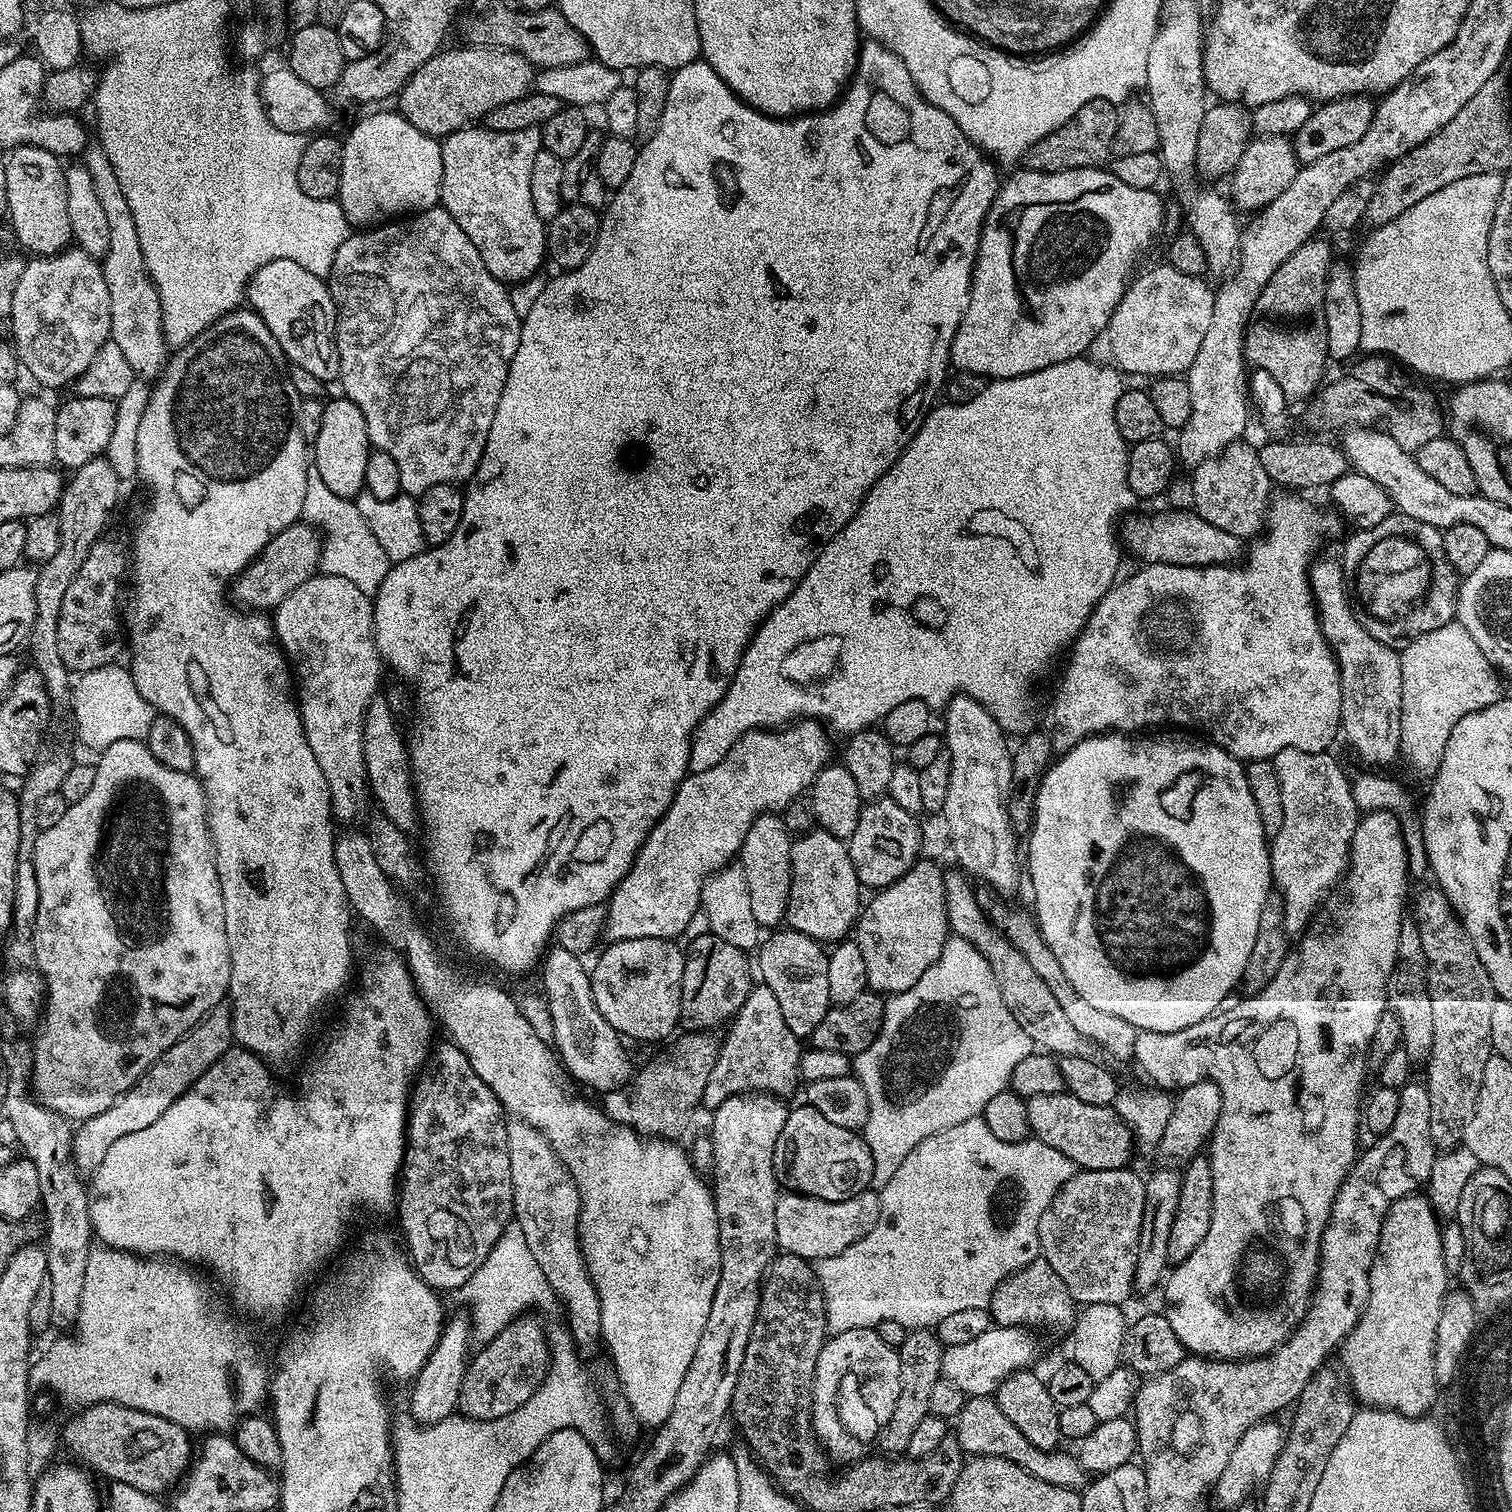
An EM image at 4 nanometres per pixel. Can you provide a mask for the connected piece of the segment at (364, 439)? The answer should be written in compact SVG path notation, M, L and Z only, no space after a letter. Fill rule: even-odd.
M347 398L328 400L324 406L321 426L314 432L316 438L316 456L314 452L314 467L322 474L322 482L334 490L342 498L351 500L364 491L366 478L366 458L370 451L366 418L362 418L362 410L356 403Z

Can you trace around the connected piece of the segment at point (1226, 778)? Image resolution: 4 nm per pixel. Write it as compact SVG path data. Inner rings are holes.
M1111 731L1098 736L1087 736L1082 742L1069 748L1049 767L1040 780L1040 789L1036 795L1036 814L1032 818L1030 835L1027 837L1029 840L1028 856L1026 852L1026 876L1027 879L1028 876L1032 879L1032 896L1036 899L1034 917L1036 923L1040 925L1040 933L1046 946L1058 958L1058 963L1062 966L1062 971L1066 973L1070 986L1074 986L1074 990L1078 990L1078 994L1082 994L1082 998L1086 998L1086 1002L1090 1002L1090 1006L1094 1006L1094 1010L1102 1010L1106 1014L1118 1014L1118 1018L1126 1018L1126 1022L1130 1022L1141 1032L1177 1032L1178 1030L1186 1030L1186 1026L1194 1026L1198 1022L1202 1022L1208 1016L1217 1015L1225 1003L1223 1000L1241 983L1246 964L1250 959L1250 948L1254 946L1254 940L1257 937L1258 918L1261 917L1265 903L1270 899L1271 892L1268 891L1273 891L1274 888L1272 858L1270 840L1262 830L1262 818L1258 818L1258 805L1254 803L1254 794L1250 794L1250 782L1246 782L1245 765L1241 761L1211 742L1195 744L1192 740L1163 740L1160 736L1148 735L1152 734L1135 736Z

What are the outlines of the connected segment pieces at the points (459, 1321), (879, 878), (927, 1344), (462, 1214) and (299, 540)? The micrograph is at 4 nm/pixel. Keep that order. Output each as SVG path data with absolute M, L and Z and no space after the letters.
M467 1315L456 1316L445 1323L434 1350L422 1370L411 1381L412 1397L408 1404L412 1407L412 1416L417 1425L427 1426L442 1422L442 1418L453 1415L460 1403L462 1378L468 1369L470 1351L468 1352L468 1336L470 1340L470 1320Z
M886 794L861 807L858 827L846 843L854 870L865 889L879 890L898 882L898 878L916 863L921 855L920 824L916 820L919 819L913 813L902 810L902 806Z
M918 1334L913 1338L906 1338L906 1342L897 1349L900 1366L900 1388L898 1401L894 1404L894 1412L877 1436L877 1449L879 1451L898 1456L907 1451L911 1435L915 1427L922 1422L922 1418L930 1414L931 1391L936 1381L942 1378L941 1360L944 1357L944 1346L935 1334L924 1336Z
M451 1042L437 1043L433 1047L425 1065L420 1069L411 1089L410 1103L408 1105L408 1130L406 1133L406 1147L404 1149L404 1167L398 1177L398 1209L400 1208L400 1228L404 1231L404 1240L408 1243L407 1259L410 1261L416 1273L425 1280L437 1293L445 1294L451 1288L463 1289L464 1283L476 1273L478 1266L486 1262L490 1250L498 1242L498 1238L508 1229L513 1219L512 1210L512 1183L510 1182L510 1154L506 1150L506 1113L500 1105L500 1099L474 1074L474 1066L462 1054L458 1045Z
M297 522L279 532L231 585L230 592L234 600L236 595L235 603L248 610L275 610L291 592L298 590L298 586L302 586L302 582L306 582L317 571L321 543L319 531L311 524Z

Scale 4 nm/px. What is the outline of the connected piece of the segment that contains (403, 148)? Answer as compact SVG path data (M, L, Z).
M399 111L364 116L342 140L342 178L338 203L349 225L364 230L393 218L425 212L440 204L442 186L441 141L422 134Z

